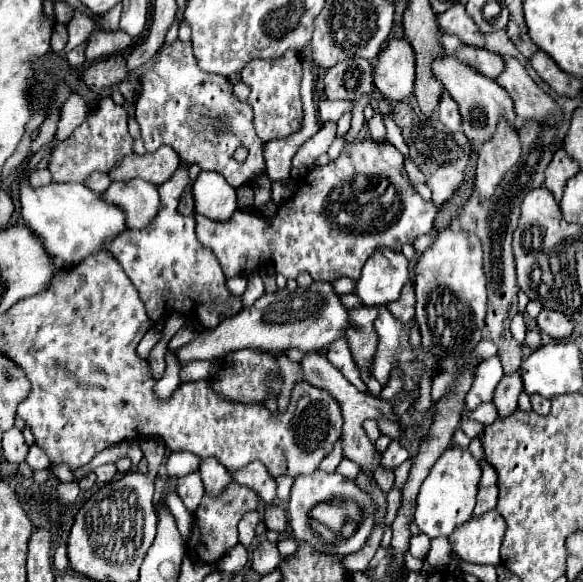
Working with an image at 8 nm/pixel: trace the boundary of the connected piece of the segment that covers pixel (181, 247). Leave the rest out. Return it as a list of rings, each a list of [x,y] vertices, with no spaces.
[[[180,162],[178,170],[172,174],[172,178],[168,182],[164,182],[158,190],[160,196],[162,196],[162,208],[160,208],[154,224],[148,224],[142,230],[126,230],[126,232],[118,234],[114,242],[106,244],[106,250],[112,252],[112,256],[122,264],[126,276],[132,280],[142,302],[146,304],[146,312],[148,312],[152,322],[158,322],[158,320],[162,320],[164,316],[168,316],[170,312],[176,310],[176,312],[186,314],[188,318],[192,316],[192,320],[200,322],[204,328],[214,328],[224,318],[238,314],[242,310],[242,300],[230,296],[230,292],[226,290],[226,284],[224,284],[226,278],[222,274],[222,268],[220,268],[216,256],[208,248],[202,248],[202,244],[198,244],[196,234],[194,234],[194,226],[196,226],[194,216],[182,216],[176,210],[178,200],[180,200],[184,188],[188,186],[188,182],[190,182],[188,164]]]

